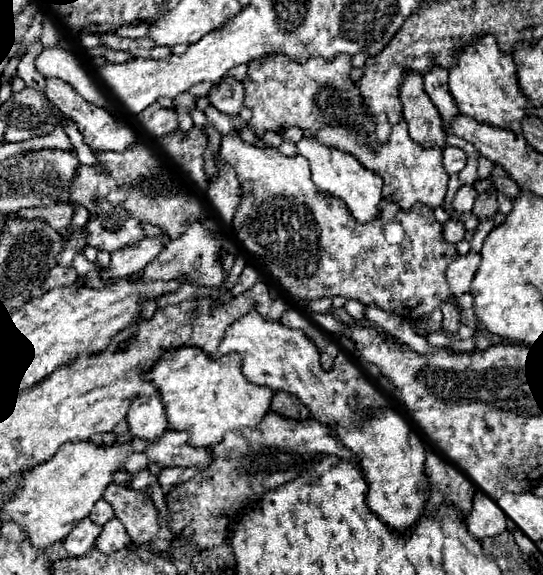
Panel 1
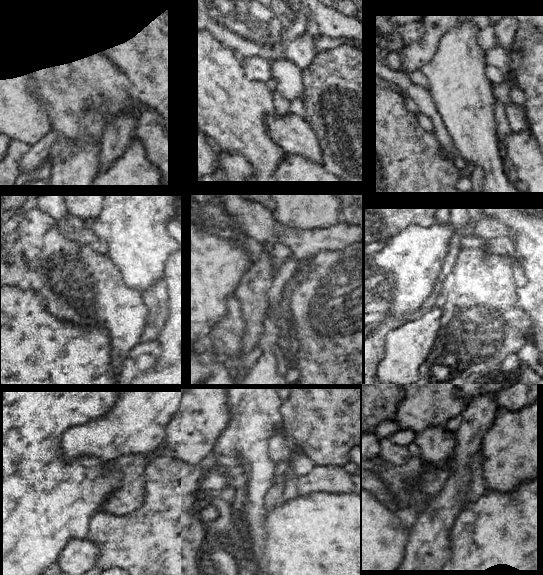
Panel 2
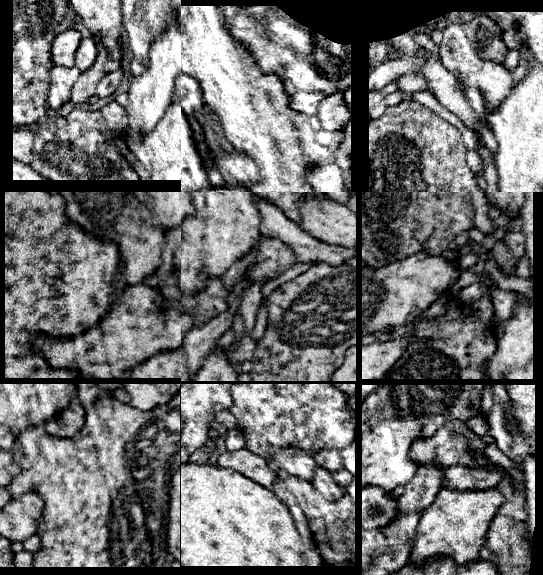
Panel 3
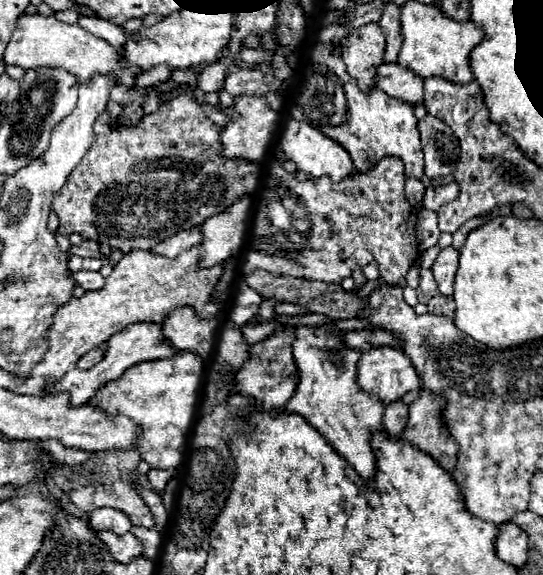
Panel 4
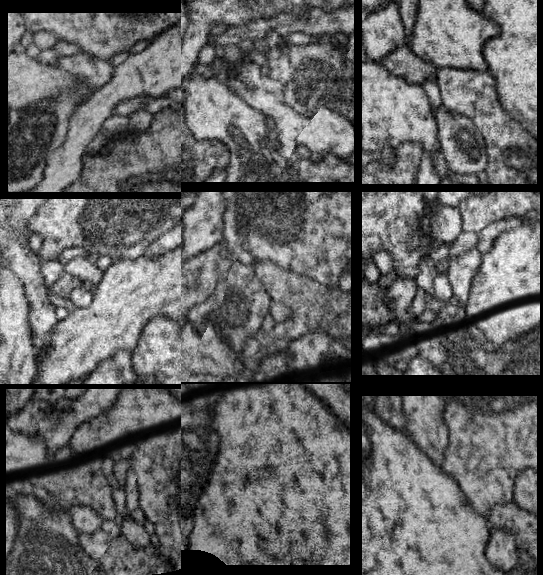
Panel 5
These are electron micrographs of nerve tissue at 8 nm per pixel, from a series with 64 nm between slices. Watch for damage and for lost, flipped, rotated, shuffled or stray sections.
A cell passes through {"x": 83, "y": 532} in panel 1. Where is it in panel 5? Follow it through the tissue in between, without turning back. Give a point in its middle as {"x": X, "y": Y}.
{"x": 99, "y": 544}

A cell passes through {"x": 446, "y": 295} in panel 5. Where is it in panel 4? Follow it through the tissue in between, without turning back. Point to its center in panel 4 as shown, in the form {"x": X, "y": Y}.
{"x": 427, "y": 277}

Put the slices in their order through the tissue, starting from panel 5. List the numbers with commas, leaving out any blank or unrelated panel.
5, 4, 3, 2, 1

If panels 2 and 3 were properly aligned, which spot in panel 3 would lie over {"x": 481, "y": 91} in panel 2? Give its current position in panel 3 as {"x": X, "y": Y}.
{"x": 541, "y": 165}

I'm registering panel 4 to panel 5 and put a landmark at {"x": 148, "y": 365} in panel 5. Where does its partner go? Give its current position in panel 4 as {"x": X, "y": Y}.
{"x": 172, "y": 336}

